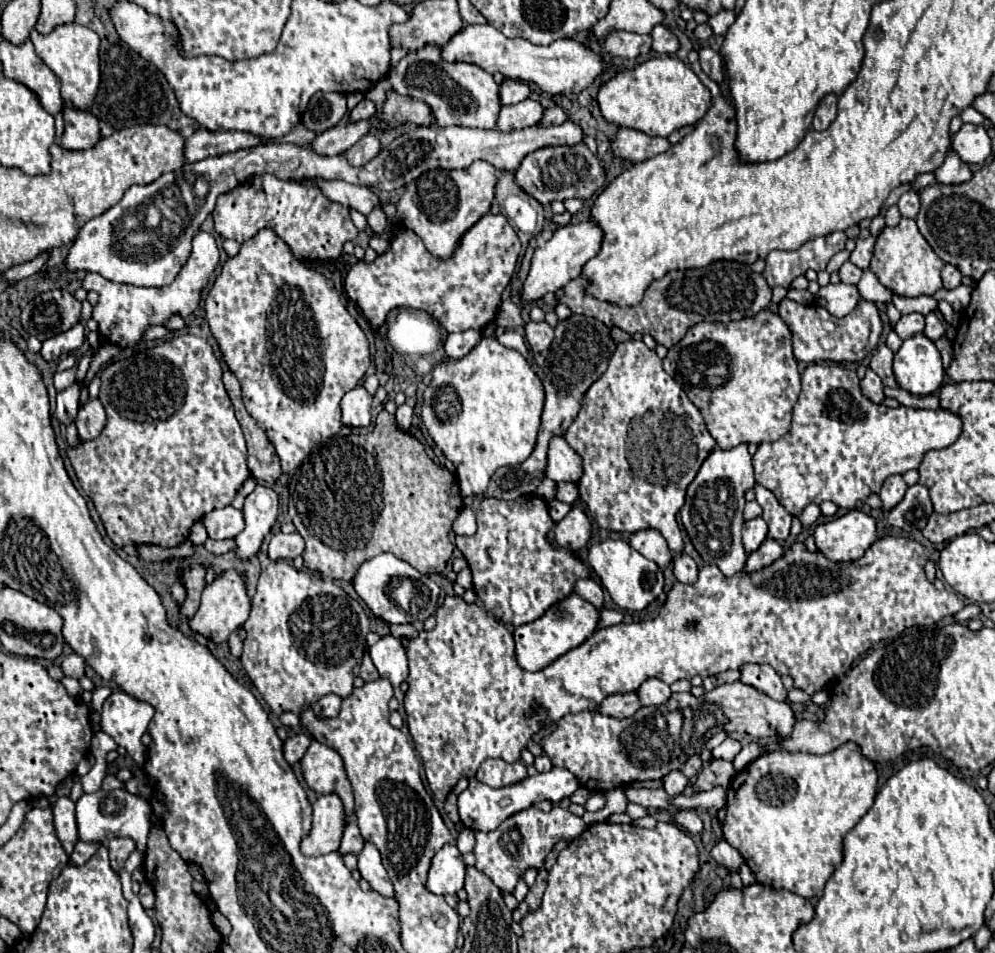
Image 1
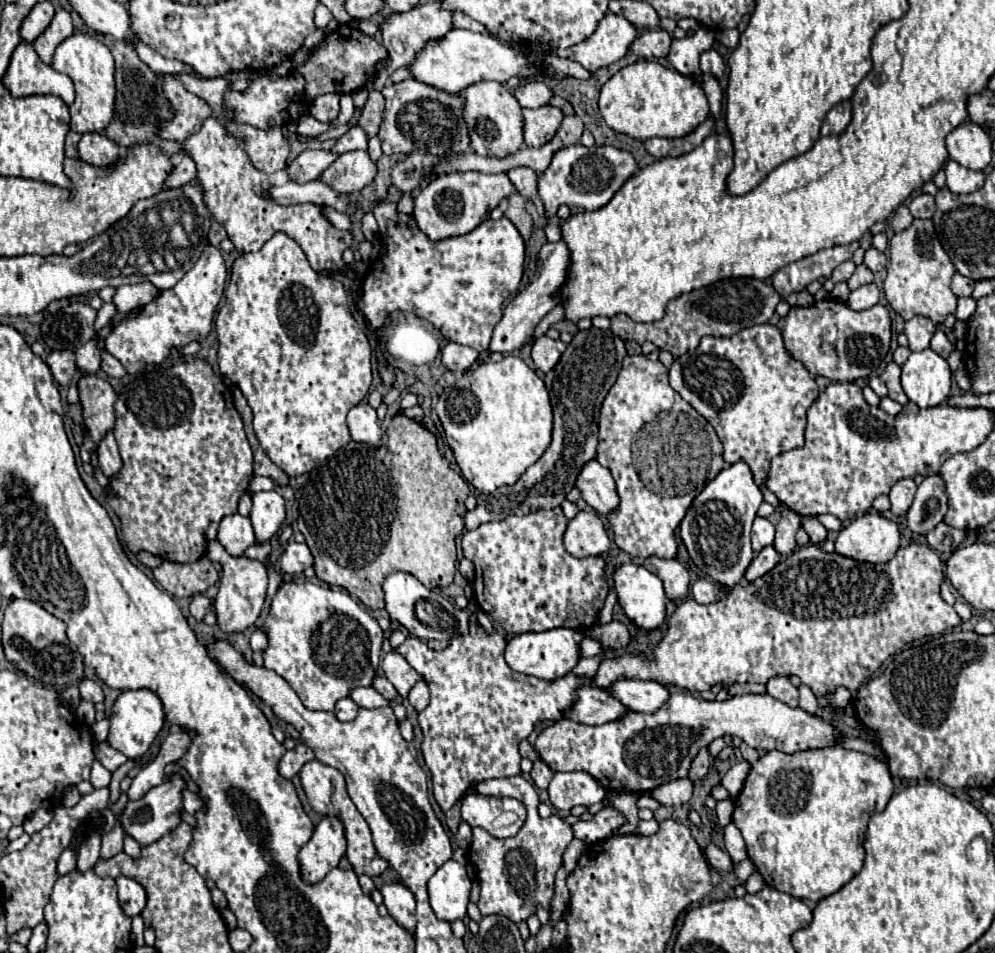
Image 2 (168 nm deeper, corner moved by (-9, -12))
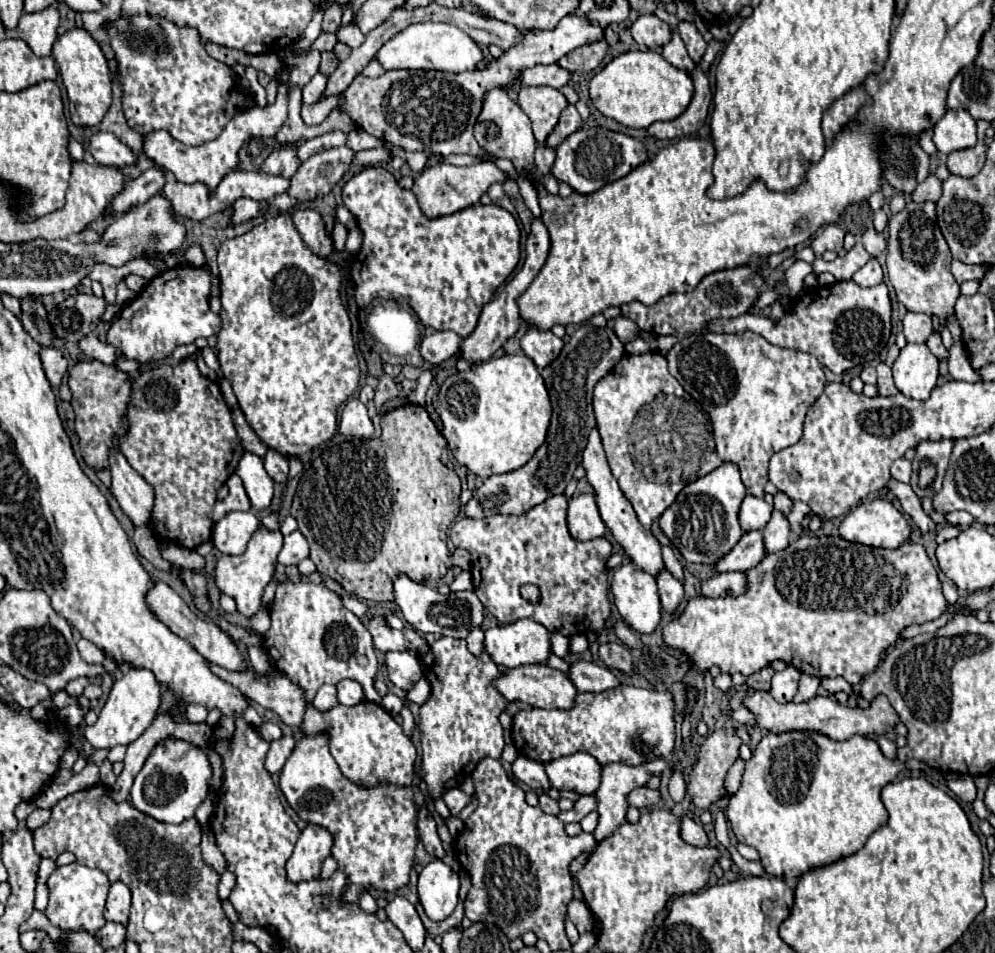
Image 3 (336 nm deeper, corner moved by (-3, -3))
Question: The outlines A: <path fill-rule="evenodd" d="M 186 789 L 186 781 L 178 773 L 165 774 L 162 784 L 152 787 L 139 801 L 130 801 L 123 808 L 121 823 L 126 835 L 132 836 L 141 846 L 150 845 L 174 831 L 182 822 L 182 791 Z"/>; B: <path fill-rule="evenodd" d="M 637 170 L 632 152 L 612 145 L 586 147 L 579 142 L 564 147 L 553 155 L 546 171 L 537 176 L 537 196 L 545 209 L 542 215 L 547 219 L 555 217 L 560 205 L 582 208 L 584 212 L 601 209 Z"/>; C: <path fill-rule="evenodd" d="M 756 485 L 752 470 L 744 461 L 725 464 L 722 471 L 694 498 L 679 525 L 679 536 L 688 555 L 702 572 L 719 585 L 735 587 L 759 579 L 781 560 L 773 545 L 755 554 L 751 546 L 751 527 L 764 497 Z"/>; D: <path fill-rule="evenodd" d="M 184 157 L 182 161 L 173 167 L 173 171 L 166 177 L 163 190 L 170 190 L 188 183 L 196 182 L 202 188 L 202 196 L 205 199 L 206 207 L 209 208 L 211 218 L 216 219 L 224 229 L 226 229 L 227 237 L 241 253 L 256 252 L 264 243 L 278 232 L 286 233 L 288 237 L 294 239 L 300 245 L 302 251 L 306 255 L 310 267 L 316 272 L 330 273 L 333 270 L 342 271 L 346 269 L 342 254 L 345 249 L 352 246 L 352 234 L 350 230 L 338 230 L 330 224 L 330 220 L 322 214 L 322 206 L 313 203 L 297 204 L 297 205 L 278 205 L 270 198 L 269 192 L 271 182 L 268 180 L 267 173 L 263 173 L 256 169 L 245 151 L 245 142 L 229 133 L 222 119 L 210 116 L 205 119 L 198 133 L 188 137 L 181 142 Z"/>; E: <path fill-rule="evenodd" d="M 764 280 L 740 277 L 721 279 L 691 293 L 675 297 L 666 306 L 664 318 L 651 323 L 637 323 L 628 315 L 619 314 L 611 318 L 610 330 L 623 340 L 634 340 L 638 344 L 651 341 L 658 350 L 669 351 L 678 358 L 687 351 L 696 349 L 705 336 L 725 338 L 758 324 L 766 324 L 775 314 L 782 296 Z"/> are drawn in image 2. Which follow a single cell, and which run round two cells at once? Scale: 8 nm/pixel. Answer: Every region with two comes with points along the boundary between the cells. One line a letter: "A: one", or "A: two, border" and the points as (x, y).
A: one
B: one
C: two, border (755, 554), (745, 569), (742, 577), (743, 580)
D: two, border (185, 154), (195, 164), (195, 181)
E: one

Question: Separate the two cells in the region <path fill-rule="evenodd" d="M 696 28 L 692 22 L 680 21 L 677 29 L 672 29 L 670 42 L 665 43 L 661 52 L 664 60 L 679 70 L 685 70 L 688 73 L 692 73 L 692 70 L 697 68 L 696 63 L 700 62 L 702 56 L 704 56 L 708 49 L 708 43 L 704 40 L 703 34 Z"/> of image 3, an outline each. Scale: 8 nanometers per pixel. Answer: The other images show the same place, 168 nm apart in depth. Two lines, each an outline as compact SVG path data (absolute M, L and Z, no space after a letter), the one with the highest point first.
M680 21L677 25L678 32L684 41L688 54L694 63L700 62L708 49L708 43L704 40L703 34L696 29L692 22Z
M672 29L670 42L665 43L665 46L663 46L661 56L679 70L692 73L692 70L697 68L696 63L692 61L688 54L678 29Z

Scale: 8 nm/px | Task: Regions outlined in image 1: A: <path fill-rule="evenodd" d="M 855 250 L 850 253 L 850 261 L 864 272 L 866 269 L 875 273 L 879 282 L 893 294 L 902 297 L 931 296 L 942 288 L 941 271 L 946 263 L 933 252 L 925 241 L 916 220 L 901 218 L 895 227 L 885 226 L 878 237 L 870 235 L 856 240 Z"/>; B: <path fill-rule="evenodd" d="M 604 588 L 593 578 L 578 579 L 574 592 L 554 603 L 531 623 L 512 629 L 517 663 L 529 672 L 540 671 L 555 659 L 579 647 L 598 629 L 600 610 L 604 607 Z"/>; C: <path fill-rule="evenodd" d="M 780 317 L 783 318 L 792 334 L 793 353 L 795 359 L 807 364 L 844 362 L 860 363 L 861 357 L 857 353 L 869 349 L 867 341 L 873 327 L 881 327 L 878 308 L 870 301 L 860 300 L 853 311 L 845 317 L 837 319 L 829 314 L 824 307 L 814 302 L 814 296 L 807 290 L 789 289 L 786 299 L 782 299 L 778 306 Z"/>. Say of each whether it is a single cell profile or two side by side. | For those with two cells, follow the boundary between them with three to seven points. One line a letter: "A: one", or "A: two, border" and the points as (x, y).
A: two, border (876, 237), (869, 261), (869, 268)
B: two, border (573, 592), (576, 592), (600, 609)
C: two, border (786, 298), (801, 304), (814, 303)

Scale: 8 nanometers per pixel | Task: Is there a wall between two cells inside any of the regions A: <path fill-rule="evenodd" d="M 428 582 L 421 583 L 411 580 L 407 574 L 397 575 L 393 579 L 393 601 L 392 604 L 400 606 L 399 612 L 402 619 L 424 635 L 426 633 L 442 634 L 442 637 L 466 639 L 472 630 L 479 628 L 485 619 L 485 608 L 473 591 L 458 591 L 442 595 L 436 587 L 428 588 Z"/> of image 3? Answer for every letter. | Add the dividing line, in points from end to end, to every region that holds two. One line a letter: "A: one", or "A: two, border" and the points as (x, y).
A: one

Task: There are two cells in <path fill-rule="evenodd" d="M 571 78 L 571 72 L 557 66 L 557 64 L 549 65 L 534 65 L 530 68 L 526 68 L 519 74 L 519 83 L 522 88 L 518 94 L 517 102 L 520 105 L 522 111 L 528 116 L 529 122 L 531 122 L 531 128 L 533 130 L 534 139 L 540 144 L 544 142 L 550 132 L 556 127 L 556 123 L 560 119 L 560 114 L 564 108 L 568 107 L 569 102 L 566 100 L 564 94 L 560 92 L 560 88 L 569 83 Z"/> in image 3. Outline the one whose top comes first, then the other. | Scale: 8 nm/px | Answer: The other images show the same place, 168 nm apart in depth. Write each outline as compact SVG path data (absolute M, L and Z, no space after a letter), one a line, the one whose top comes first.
M556 63L531 66L523 70L518 77L522 87L551 86L556 90L568 84L570 78L571 72Z
M551 86L522 87L517 102L531 122L534 139L540 144L556 127L560 114L569 102Z

